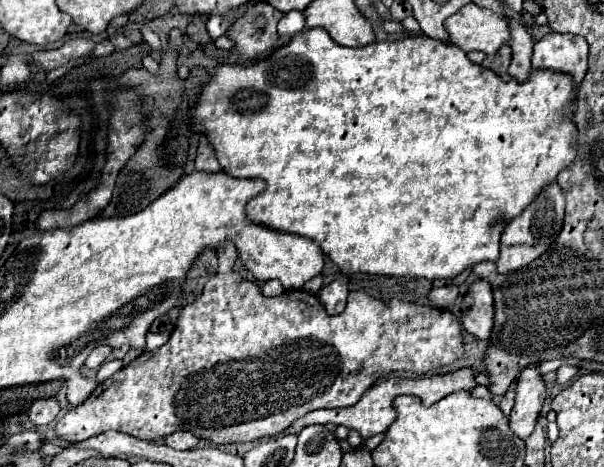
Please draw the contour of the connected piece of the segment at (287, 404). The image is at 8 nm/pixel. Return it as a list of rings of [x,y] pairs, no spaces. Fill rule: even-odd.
[[[218,272],[216,276],[212,276],[206,282],[200,298],[196,298],[194,302],[186,304],[180,310],[180,316],[176,320],[176,328],[174,328],[170,340],[162,348],[156,348],[152,352],[142,352],[136,360],[132,360],[120,372],[116,372],[108,380],[100,382],[94,388],[94,392],[86,398],[86,402],[82,402],[80,406],[72,408],[68,414],[64,414],[64,418],[58,420],[56,432],[58,432],[60,438],[64,438],[68,442],[82,442],[82,440],[88,440],[88,438],[98,436],[102,432],[108,432],[108,430],[124,432],[124,434],[130,434],[130,436],[136,436],[136,438],[148,440],[148,442],[162,440],[166,434],[172,434],[176,430],[194,432],[194,436],[204,438],[204,440],[212,440],[214,444],[256,442],[256,440],[262,440],[266,436],[268,438],[270,436],[276,436],[290,422],[306,416],[308,412],[314,412],[314,410],[320,410],[320,408],[348,408],[348,406],[354,406],[362,398],[362,394],[378,378],[384,378],[390,372],[408,370],[408,372],[414,372],[414,374],[426,374],[426,372],[432,372],[432,370],[436,370],[436,368],[440,368],[444,364],[450,364],[450,362],[454,362],[454,360],[458,360],[462,356],[464,356],[464,344],[462,344],[462,328],[460,328],[460,322],[458,322],[458,318],[454,314],[450,314],[446,310],[428,308],[428,306],[414,306],[414,304],[408,304],[408,302],[402,302],[402,300],[390,300],[386,304],[386,302],[380,302],[376,298],[370,298],[364,292],[350,292],[348,304],[346,304],[344,312],[330,316],[324,310],[324,306],[320,304],[318,296],[308,294],[304,290],[290,290],[290,292],[284,292],[280,296],[266,298],[266,296],[262,296],[260,286],[256,282],[244,280],[238,272],[226,272],[226,274],[220,274]]]

